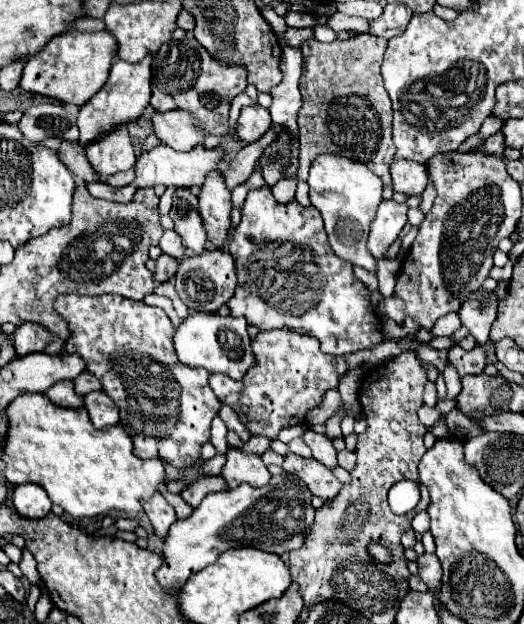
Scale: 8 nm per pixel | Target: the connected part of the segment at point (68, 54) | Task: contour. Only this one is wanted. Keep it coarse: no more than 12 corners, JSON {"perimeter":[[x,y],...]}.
{"perimeter":[[108,30],[66,32],[24,64],[26,92],[84,106],[108,80]]}

